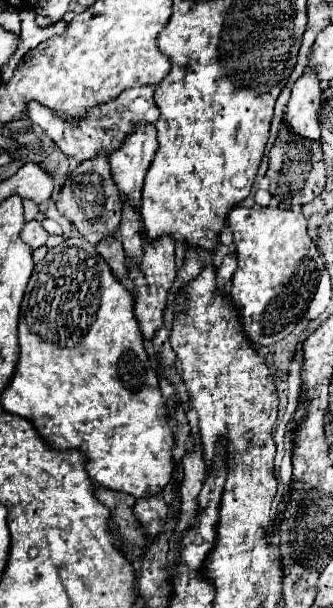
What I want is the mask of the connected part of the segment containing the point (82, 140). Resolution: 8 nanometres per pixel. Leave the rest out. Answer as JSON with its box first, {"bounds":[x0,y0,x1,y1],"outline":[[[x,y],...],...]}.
{"bounds":[28,87,158,163],"outline":[[[136,87],[130,91],[124,91],[114,103],[106,103],[106,107],[98,107],[98,111],[92,111],[78,127],[70,127],[70,123],[62,123],[56,119],[56,115],[42,107],[40,103],[28,103],[28,119],[38,125],[66,157],[74,157],[78,163],[94,159],[98,155],[110,155],[112,151],[120,149],[126,135],[134,131],[136,125],[148,125],[156,123],[158,119],[158,107],[152,99],[154,87]]]}

